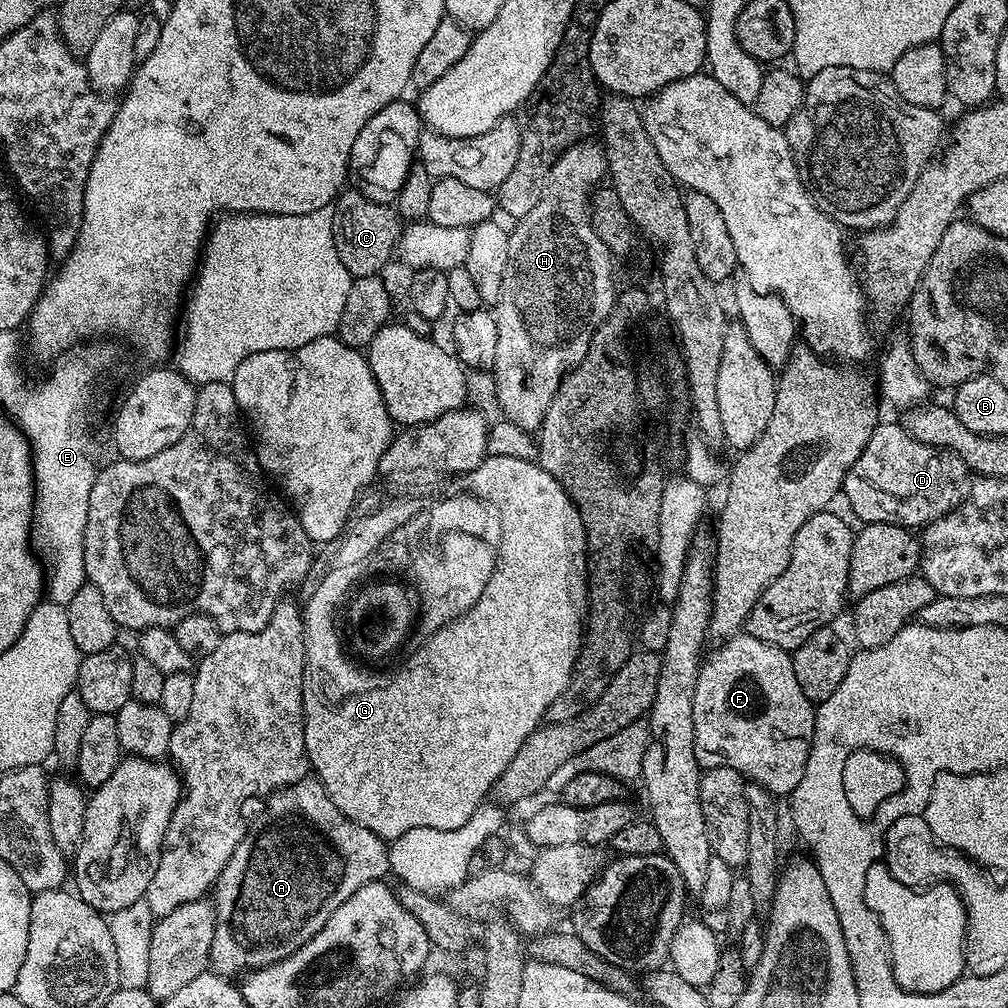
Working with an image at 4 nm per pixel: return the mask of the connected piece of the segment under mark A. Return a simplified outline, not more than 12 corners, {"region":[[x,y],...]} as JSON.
{"region":[[315,775],[273,792],[214,885],[208,959],[282,962],[389,845]]}

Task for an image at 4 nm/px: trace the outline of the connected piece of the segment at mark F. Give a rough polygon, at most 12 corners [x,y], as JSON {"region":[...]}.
{"region":[[747,630],[694,690],[694,754],[791,797],[816,708]]}

